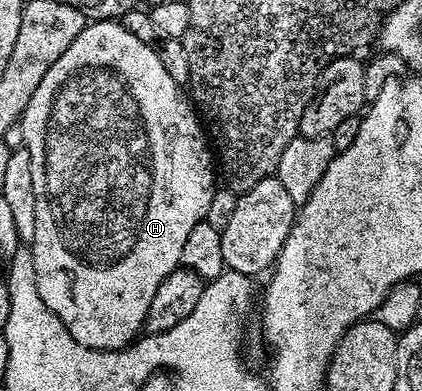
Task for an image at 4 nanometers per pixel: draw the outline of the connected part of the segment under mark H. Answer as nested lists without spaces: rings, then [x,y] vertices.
[[[117,19],[95,20],[87,23],[76,42],[48,66],[36,94],[28,98],[28,106],[20,121],[22,143],[32,158],[32,190],[36,194],[36,234],[32,241],[34,269],[36,270],[36,290],[48,306],[68,326],[68,334],[89,348],[127,348],[143,331],[148,306],[156,295],[156,286],[168,278],[180,266],[180,250],[192,230],[208,214],[208,202],[216,187],[216,160],[208,143],[208,133],[183,85],[176,83],[168,75],[168,70],[160,63],[160,58],[152,46],[140,42],[136,34],[128,31]]]

